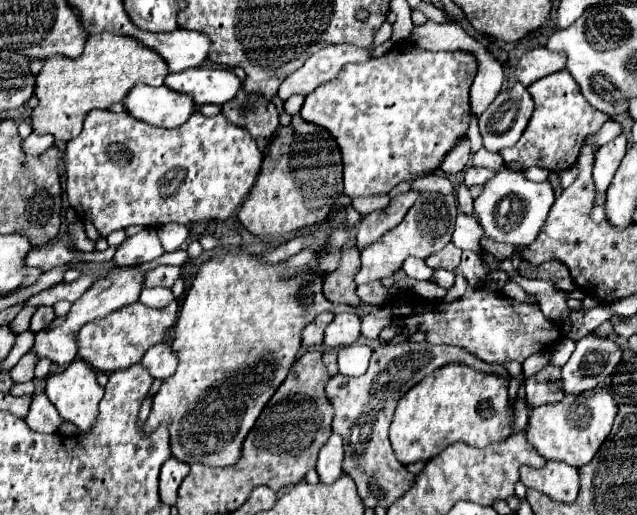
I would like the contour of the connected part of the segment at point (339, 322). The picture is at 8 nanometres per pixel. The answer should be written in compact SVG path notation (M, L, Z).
M338 313L326 327L324 345L338 349L356 343L360 337L360 317L356 313Z

